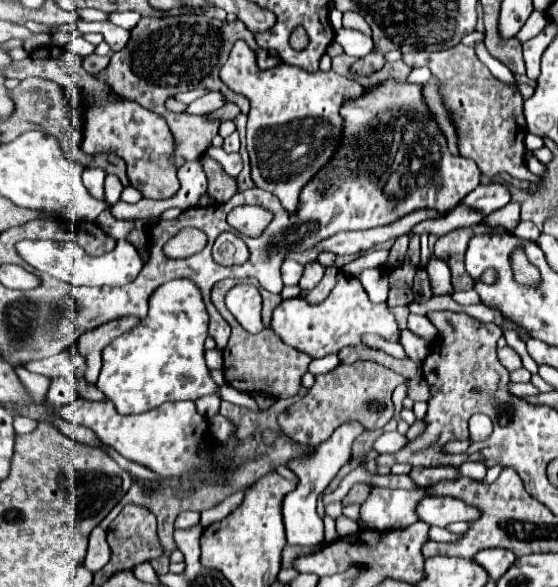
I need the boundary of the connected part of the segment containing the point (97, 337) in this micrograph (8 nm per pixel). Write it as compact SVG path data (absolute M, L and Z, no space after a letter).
M117 318L113 322L107 322L95 330L89 330L85 332L77 346L79 346L79 352L87 358L87 382L89 384L95 384L97 382L97 376L99 376L99 370L101 370L101 352L103 348L117 336L129 332L131 328L135 328L141 320L139 318Z

